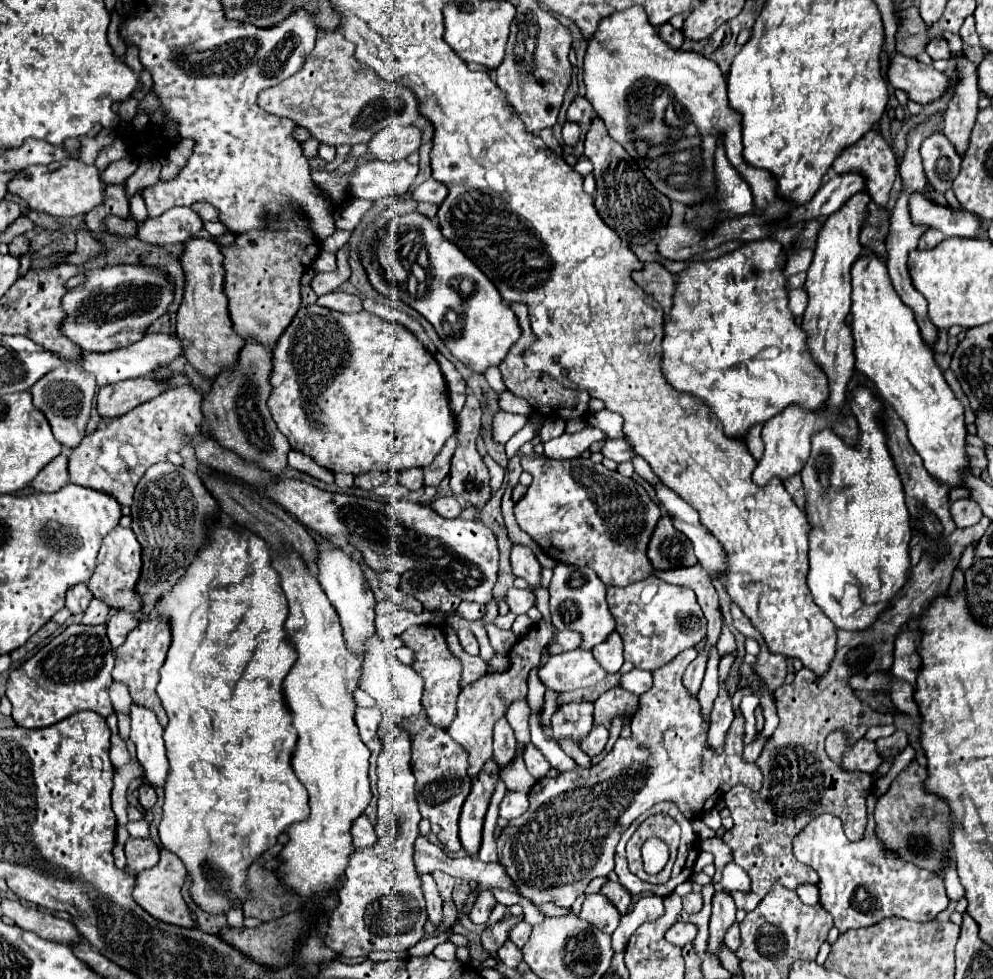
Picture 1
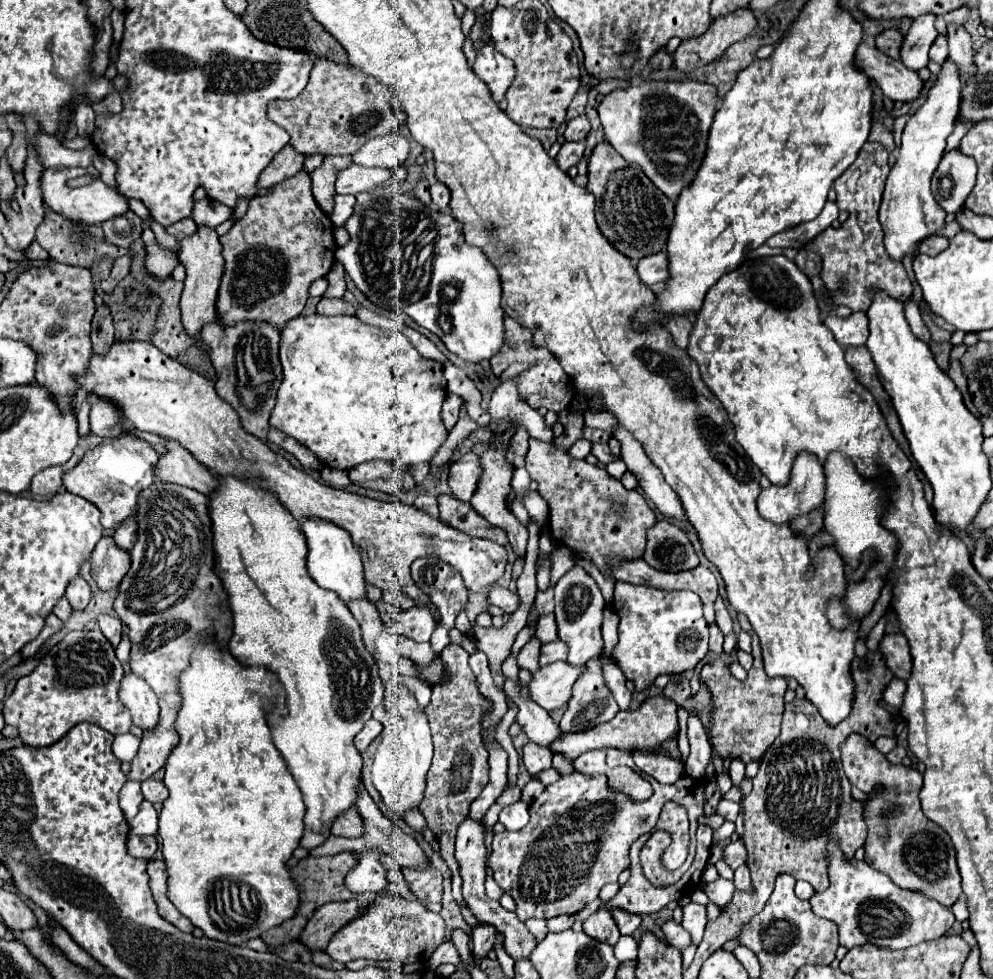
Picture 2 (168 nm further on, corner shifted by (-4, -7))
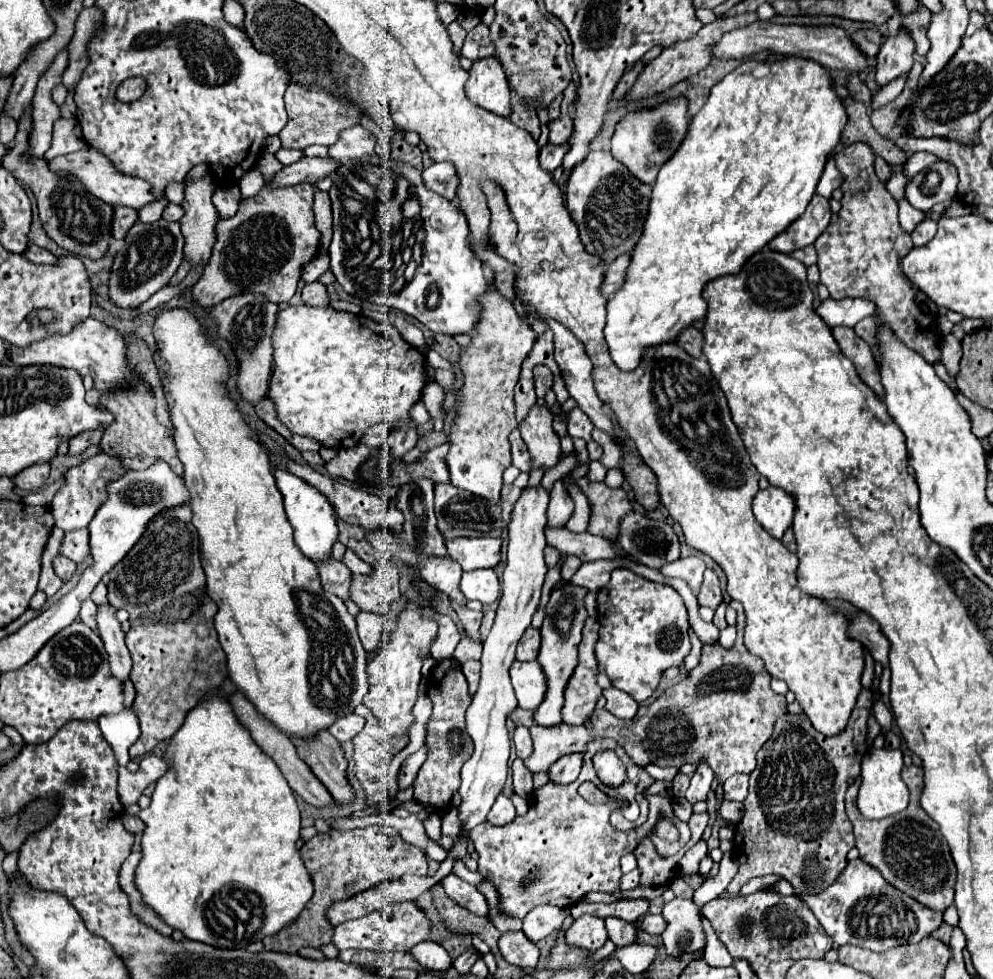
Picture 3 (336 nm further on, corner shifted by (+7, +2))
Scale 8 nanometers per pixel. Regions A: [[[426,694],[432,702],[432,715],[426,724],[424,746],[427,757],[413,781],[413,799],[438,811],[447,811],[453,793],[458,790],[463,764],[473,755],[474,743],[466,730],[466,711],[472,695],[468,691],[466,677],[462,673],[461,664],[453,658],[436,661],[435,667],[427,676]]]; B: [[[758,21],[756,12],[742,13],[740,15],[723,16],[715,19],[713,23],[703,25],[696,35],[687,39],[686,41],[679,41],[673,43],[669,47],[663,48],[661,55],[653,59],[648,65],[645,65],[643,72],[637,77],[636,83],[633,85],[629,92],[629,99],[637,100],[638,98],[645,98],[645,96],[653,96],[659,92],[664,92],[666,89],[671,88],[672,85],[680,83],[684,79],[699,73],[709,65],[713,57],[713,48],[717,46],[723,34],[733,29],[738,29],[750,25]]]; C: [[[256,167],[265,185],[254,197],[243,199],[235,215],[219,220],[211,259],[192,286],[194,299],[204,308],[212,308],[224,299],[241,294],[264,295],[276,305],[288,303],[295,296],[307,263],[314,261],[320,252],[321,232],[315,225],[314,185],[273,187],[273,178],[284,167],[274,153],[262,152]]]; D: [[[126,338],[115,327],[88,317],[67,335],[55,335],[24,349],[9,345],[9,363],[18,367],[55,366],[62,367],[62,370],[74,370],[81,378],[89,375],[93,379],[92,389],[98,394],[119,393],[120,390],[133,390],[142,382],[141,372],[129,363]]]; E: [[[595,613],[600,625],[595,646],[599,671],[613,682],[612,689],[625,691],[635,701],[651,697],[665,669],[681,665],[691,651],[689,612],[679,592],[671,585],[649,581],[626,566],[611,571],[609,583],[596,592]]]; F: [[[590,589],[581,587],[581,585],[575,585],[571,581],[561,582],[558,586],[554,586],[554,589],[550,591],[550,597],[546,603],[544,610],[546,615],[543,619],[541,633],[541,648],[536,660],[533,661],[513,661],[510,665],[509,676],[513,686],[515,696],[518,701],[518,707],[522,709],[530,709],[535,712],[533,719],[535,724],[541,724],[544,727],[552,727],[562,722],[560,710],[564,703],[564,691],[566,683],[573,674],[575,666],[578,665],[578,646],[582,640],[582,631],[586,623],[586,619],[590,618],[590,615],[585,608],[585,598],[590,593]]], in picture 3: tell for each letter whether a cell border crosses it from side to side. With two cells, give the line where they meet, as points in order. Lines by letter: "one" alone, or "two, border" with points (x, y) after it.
A: one
B: one
C: one
D: one
E: one
F: two, border (535, 660), (542, 668), (547, 683), (544, 698), (535, 711)

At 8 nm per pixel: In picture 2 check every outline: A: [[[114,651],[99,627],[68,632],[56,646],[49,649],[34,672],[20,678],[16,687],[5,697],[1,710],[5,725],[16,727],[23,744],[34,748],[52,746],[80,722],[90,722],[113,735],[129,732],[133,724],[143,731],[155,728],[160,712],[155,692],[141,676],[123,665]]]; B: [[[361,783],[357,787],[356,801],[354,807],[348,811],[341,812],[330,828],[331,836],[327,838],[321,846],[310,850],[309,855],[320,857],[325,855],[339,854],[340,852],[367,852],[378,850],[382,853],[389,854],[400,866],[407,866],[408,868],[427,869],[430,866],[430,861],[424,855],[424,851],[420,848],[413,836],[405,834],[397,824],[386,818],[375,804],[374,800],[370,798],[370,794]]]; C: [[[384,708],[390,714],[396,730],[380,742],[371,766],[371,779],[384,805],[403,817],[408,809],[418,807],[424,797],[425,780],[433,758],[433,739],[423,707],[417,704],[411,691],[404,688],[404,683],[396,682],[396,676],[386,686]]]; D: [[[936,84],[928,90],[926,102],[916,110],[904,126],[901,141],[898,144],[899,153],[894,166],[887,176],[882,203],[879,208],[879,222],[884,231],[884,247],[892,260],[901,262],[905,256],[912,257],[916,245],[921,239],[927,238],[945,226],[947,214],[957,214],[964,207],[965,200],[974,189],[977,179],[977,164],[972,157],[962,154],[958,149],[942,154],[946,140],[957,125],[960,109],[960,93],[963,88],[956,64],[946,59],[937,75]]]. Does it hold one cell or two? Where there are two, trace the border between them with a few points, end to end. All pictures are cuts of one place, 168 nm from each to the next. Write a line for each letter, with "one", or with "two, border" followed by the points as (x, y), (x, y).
A: two, border (126, 667), (118, 684), (117, 695), (121, 703), (128, 710), (133, 723)
B: two, border (354, 807), (361, 818), (363, 833), (356, 837), (331, 835)
C: one
D: two, border (943, 154), (930, 178), (930, 190), (936, 203), (946, 214)

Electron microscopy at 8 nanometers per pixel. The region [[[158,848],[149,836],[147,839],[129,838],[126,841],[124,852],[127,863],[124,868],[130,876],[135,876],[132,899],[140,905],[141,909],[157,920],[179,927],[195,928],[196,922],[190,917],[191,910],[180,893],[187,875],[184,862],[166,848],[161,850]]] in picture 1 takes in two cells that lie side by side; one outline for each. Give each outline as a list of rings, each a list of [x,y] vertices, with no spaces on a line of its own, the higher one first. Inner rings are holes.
[[[148,836],[147,839],[129,838],[124,846],[127,863],[126,873],[130,876],[138,876],[145,869],[151,869],[159,861],[159,847]]]
[[[166,848],[159,850],[159,861],[151,869],[145,869],[140,875],[135,876],[135,884],[132,889],[132,899],[141,909],[144,909],[150,916],[157,918],[164,923],[184,928],[195,928],[196,922],[191,916],[188,904],[185,903],[180,890],[184,885],[187,875],[184,862],[180,857],[167,851]]]

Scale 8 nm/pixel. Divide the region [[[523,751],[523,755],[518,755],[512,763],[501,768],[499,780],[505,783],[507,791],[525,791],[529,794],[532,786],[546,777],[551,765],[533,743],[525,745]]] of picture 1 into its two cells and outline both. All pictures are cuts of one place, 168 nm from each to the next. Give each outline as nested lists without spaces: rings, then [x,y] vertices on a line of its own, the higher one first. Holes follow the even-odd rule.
[[[531,742],[529,745],[525,745],[523,751],[524,762],[528,773],[532,775],[536,782],[545,778],[548,771],[550,771],[551,765],[545,758],[543,752],[537,749]]]
[[[518,755],[512,763],[501,768],[499,780],[502,780],[507,791],[525,791],[527,794],[536,784],[535,779],[528,773],[523,755]]]

